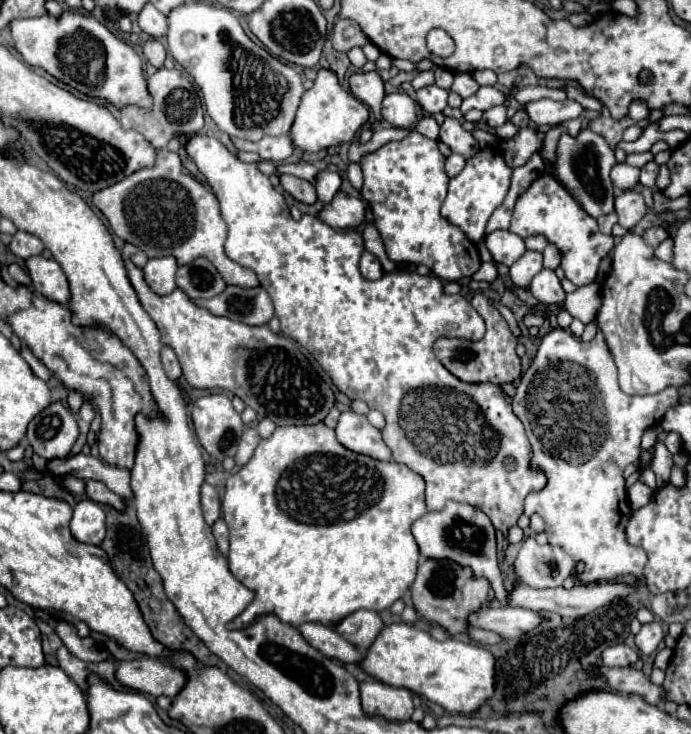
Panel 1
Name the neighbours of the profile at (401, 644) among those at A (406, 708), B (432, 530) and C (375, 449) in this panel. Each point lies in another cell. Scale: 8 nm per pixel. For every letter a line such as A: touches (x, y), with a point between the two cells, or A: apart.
A: touches (394, 686)
B: apart
C: apart

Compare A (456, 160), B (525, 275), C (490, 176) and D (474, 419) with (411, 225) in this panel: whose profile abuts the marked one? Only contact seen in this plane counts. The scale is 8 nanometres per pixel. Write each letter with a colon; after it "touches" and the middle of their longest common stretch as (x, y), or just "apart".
A: touches (444, 169)
B: apart
C: touches (449, 222)
D: touches (438, 277)

